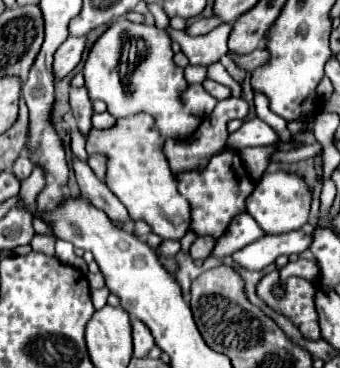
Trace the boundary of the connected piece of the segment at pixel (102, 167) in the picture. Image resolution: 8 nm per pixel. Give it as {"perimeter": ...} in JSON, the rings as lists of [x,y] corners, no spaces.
{"perimeter":[[[92,154],[92,156],[88,158],[88,162],[90,162],[92,170],[96,172],[96,176],[98,176],[100,180],[104,180],[104,174],[106,174],[106,158],[102,158],[102,156],[98,156],[98,154]]]}

